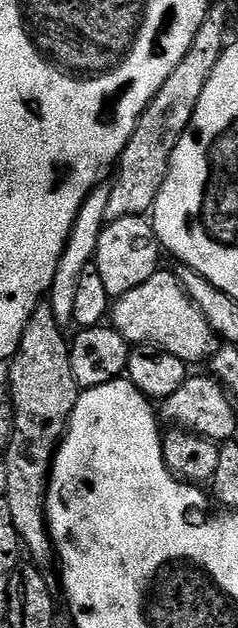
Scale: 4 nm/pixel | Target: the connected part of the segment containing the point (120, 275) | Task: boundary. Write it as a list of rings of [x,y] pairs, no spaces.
[[[141,215],[120,217],[109,220],[103,226],[93,263],[98,266],[104,289],[108,289],[111,297],[117,297],[136,289],[136,285],[144,285],[148,277],[160,270],[158,251],[160,252],[158,235],[154,232],[154,224],[149,218]]]

